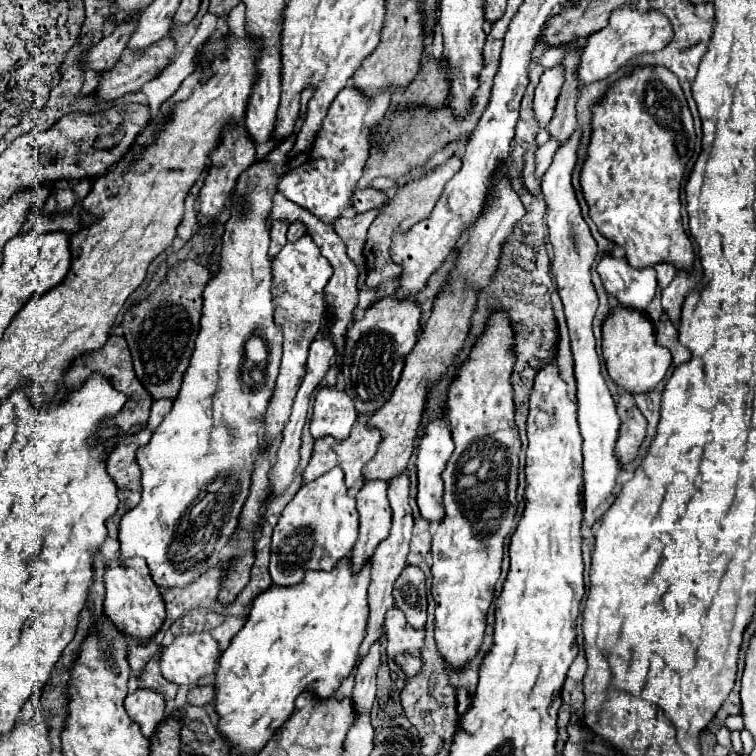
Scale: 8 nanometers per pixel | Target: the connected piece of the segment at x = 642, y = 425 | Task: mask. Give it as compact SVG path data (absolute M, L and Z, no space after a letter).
M637 406L629 408L623 416L623 422L619 428L619 438L615 444L615 452L617 452L617 458L621 460L621 464L629 464L635 460L639 446L645 438L645 428L647 428L647 420L639 412L639 408Z

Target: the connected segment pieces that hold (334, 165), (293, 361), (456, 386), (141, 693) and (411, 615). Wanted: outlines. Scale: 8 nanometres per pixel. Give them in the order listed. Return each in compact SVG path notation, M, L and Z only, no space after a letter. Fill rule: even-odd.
M347 84L337 98L333 100L329 114L323 120L323 126L317 134L317 142L307 162L281 176L277 190L285 194L291 202L303 206L305 210L319 216L323 222L333 224L341 212L351 206L351 196L355 184L363 174L363 166L369 158L369 134L371 128L383 120L391 102L391 88L369 98L353 84Z
M307 234L297 242L287 242L283 250L273 258L273 298L275 298L273 316L275 316L275 324L283 332L283 360L281 360L281 372L277 376L275 394L265 414L265 440L263 440L265 444L279 442L283 424L289 418L293 396L297 394L299 382L305 374L311 340L317 336L321 328L321 320L325 318L323 288L329 282L331 272L333 268L329 268L327 260L321 256L319 248Z
M493 312L485 322L483 334L471 348L467 362L453 376L447 392L447 418L445 414L435 416L419 440L415 462L419 478L417 506L425 520L441 522L431 542L431 594L437 602L435 640L445 662L455 668L473 660L483 642L485 614L501 572L503 540L511 532L517 510L515 490L521 440L515 424L513 386L509 384L513 364L511 320L503 312Z
M137 688L135 692L127 694L125 710L141 726L143 736L149 738L165 718L165 698L155 690Z
M405 566L405 570L395 580L393 588L395 606L403 610L407 622L413 628L425 628L427 620L427 592L425 574L419 566Z

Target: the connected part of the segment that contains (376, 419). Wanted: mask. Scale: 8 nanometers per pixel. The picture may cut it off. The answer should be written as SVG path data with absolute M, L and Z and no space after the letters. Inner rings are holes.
M497 178L495 186L491 188L491 196L483 214L463 234L463 242L459 244L457 268L453 270L453 280L449 288L445 288L437 296L433 314L425 324L423 334L419 336L415 348L405 358L405 368L393 396L367 422L369 428L381 432L381 442L373 460L363 468L363 480L385 480L389 484L395 476L399 476L407 468L409 456L413 452L413 440L421 424L427 390L431 388L433 382L441 380L447 366L459 354L463 340L469 332L469 320L477 302L475 288L485 288L491 282L491 274L497 270L497 262L501 256L501 246L511 234L513 224L523 216L525 216L525 208L519 196L515 194L515 190L511 188L509 180Z

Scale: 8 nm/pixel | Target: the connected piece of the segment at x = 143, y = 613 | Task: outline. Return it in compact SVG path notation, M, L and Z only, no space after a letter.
M115 556L107 560L105 566L105 614L117 628L121 628L121 632L125 632L125 636L131 636L139 642L149 640L165 620L165 602L159 594L157 584L151 580L145 560L129 558L119 564L119 558Z

